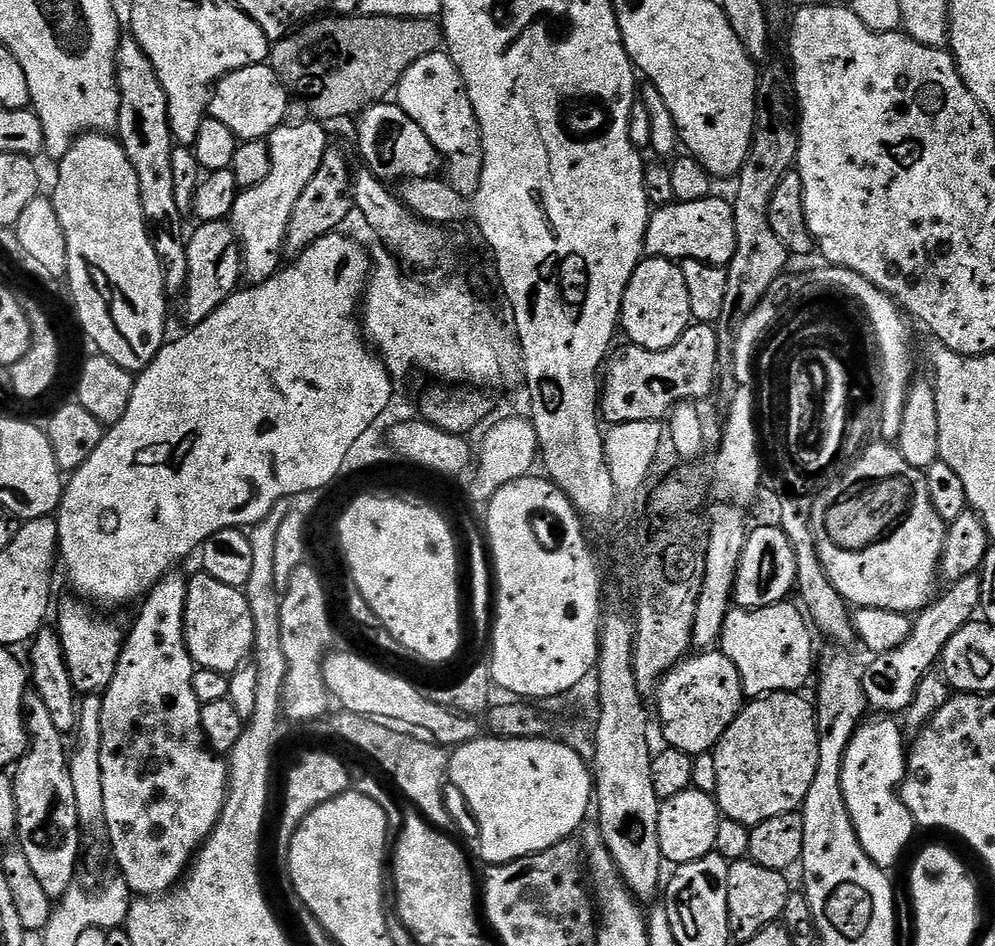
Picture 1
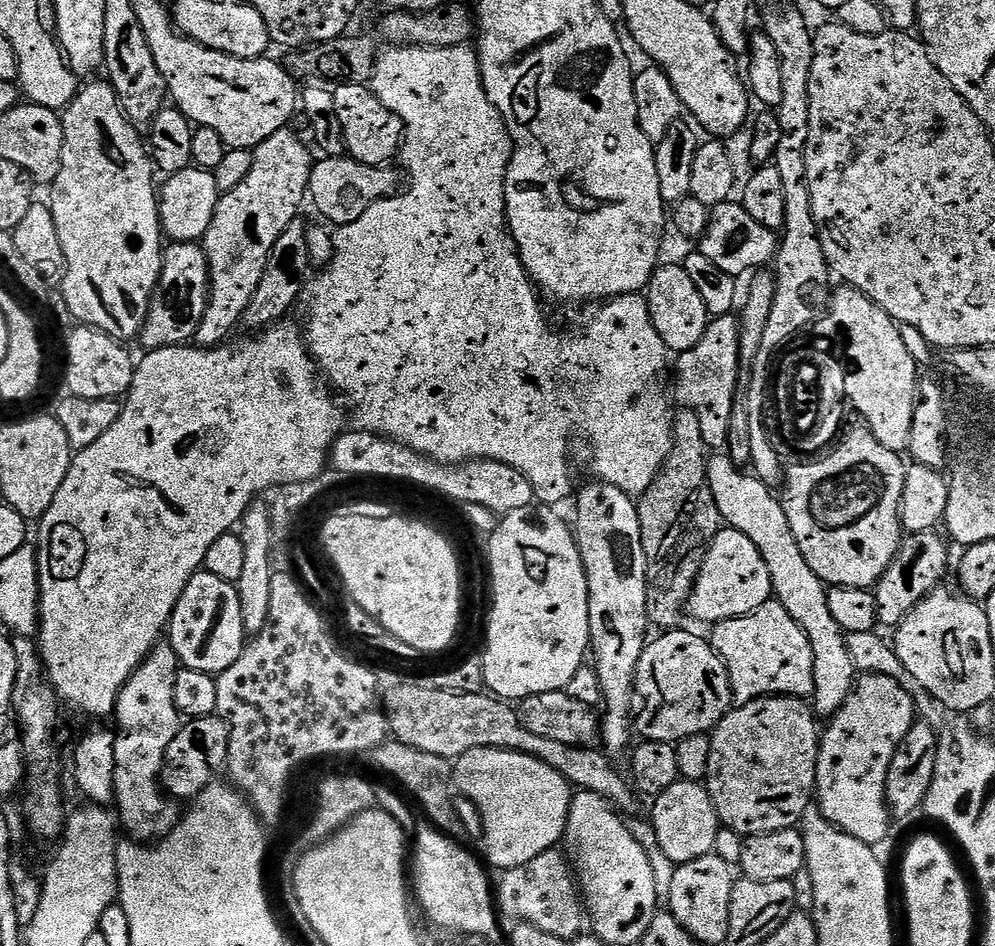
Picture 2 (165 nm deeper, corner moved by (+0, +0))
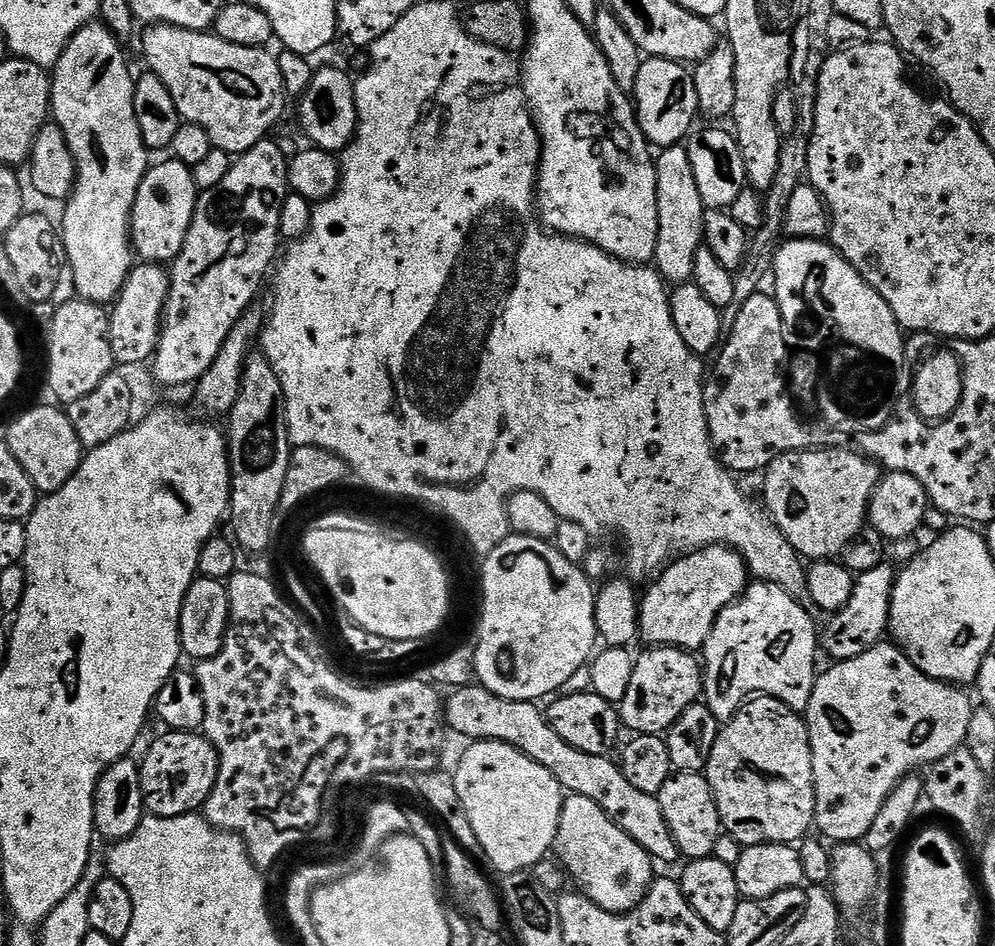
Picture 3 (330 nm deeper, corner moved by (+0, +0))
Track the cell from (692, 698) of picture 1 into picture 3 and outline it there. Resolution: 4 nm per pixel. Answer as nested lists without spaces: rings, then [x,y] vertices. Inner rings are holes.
[[[652,646],[635,657],[630,686],[619,697],[620,723],[629,733],[659,736],[667,733],[682,717],[683,712],[701,699],[704,691],[702,664],[691,651],[683,648]]]

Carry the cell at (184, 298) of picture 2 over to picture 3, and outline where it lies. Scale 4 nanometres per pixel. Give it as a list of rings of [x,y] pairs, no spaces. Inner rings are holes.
[[[156,262],[137,263],[128,272],[126,282],[111,305],[108,317],[110,350],[112,359],[117,365],[147,365],[155,356],[156,347],[160,341],[160,325],[164,318],[164,307],[168,301],[169,279],[169,269]]]

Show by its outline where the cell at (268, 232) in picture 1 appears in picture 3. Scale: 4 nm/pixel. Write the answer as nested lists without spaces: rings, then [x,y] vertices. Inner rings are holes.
[[[265,138],[255,144],[249,152],[239,153],[239,155],[233,159],[232,165],[230,166],[230,174],[226,174],[226,178],[222,178],[222,182],[218,182],[218,186],[205,188],[199,195],[197,195],[194,218],[190,222],[190,230],[186,234],[184,248],[177,254],[176,259],[171,261],[170,264],[168,301],[164,307],[164,318],[160,325],[160,341],[156,347],[156,354],[150,361],[150,369],[152,368],[152,372],[156,375],[158,383],[188,384],[188,386],[195,385],[200,376],[206,374],[206,370],[210,370],[210,362],[214,362],[214,358],[218,358],[218,350],[222,350],[222,342],[226,342],[226,334],[230,334],[234,322],[238,322],[238,318],[242,313],[249,311],[249,309],[253,307],[252,299],[259,294],[260,287],[264,284],[264,275],[266,275],[267,272],[269,275],[270,269],[277,259],[278,251],[276,252],[276,247],[278,247],[279,244],[282,244],[280,215],[282,214],[282,206],[286,202],[286,198],[290,195],[288,185],[288,164],[289,157],[287,155],[284,156],[283,150],[272,141],[272,138]]]

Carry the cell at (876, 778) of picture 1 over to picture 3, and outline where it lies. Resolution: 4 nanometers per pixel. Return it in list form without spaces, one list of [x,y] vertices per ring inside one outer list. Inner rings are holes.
[[[892,642],[875,644],[870,650],[866,650],[866,654],[858,654],[858,658],[841,660],[828,667],[832,668],[826,669],[825,672],[823,669],[817,675],[816,685],[810,694],[810,702],[806,709],[806,723],[810,734],[812,765],[814,766],[814,786],[816,787],[816,819],[814,824],[818,832],[820,828],[819,835],[825,841],[860,842],[863,841],[866,830],[870,830],[874,817],[878,815],[878,810],[882,810],[882,802],[886,802],[890,790],[894,790],[894,786],[903,776],[909,775],[913,770],[920,770],[920,767],[923,769],[925,766],[938,762],[940,758],[950,754],[966,740],[974,703],[972,704],[971,698],[964,693],[967,691],[963,687],[946,684],[942,680],[935,680],[922,674],[922,670],[918,670],[918,666],[914,666],[914,662],[910,662],[908,655]]]

